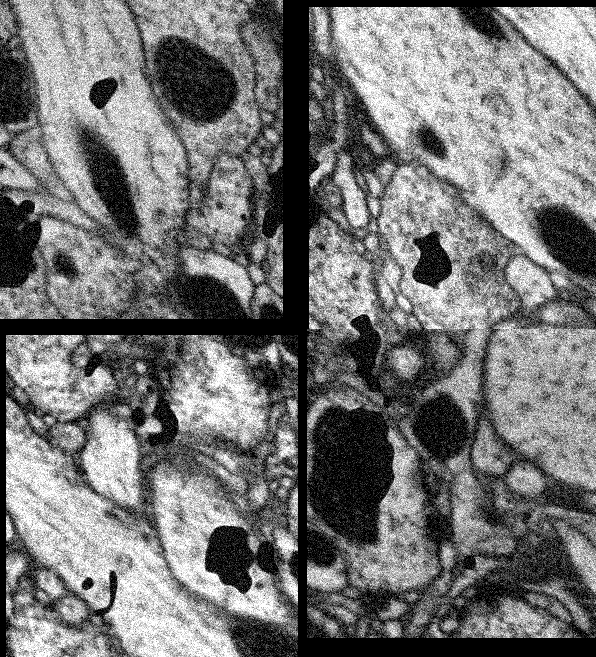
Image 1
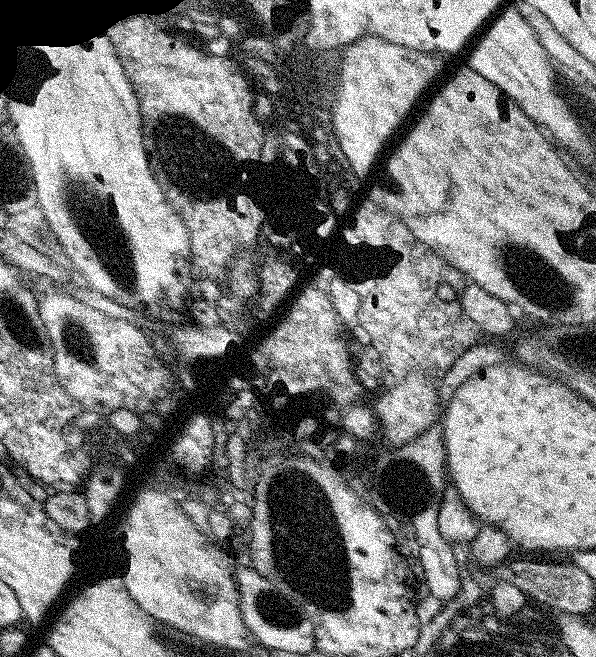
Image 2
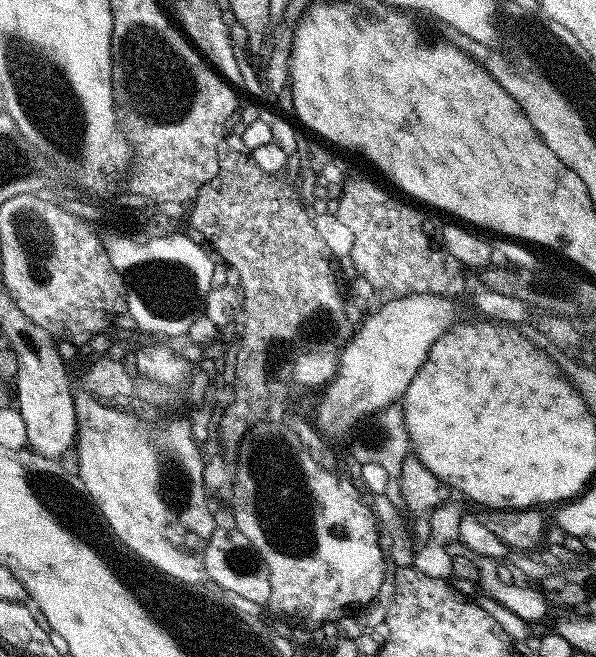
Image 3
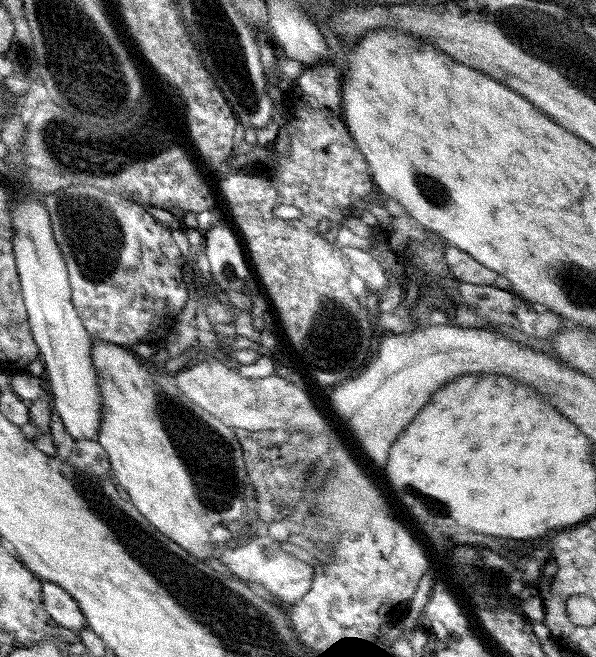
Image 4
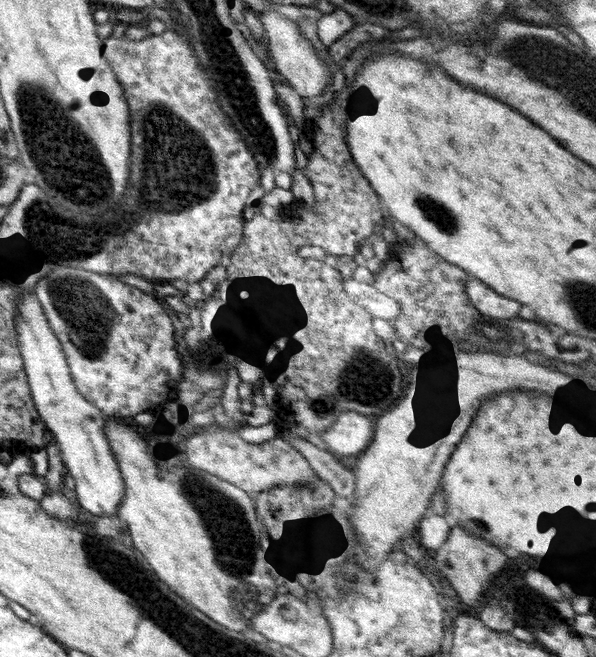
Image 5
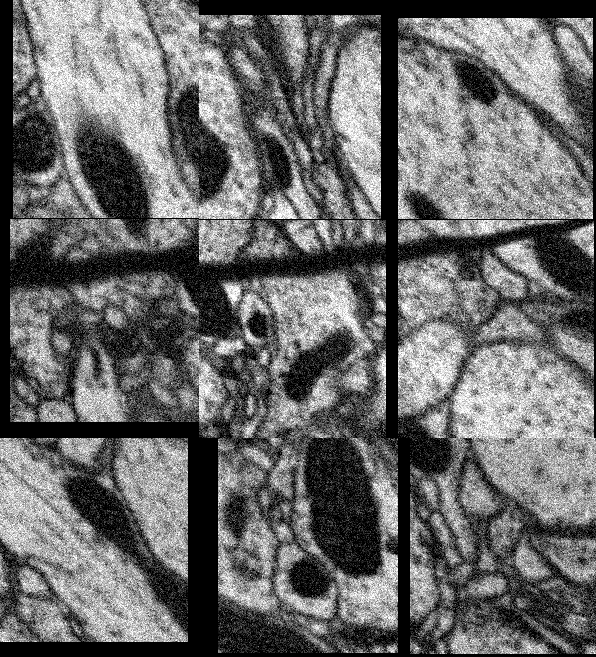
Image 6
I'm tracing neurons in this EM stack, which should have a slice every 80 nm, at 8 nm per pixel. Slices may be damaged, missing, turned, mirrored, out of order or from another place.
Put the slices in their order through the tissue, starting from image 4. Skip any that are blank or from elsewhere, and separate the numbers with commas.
4, 5, 3, 6, 2, 1

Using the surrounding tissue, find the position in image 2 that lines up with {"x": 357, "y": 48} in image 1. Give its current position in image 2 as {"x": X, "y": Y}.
{"x": 339, "y": 108}

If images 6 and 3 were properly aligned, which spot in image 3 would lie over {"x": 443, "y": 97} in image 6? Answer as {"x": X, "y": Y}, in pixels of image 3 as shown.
{"x": 387, "y": 47}

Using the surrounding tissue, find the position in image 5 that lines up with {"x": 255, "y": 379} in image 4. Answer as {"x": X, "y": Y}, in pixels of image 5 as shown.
{"x": 262, "y": 441}

